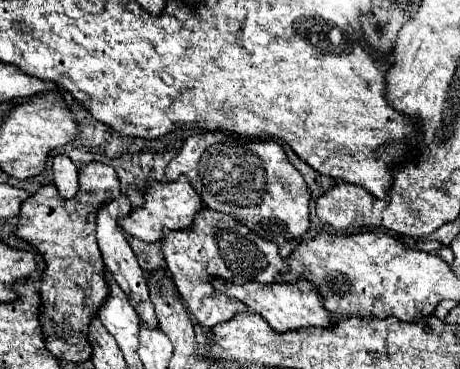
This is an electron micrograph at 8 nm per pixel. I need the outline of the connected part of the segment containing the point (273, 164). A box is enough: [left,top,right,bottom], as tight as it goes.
[165,129,309,245]

